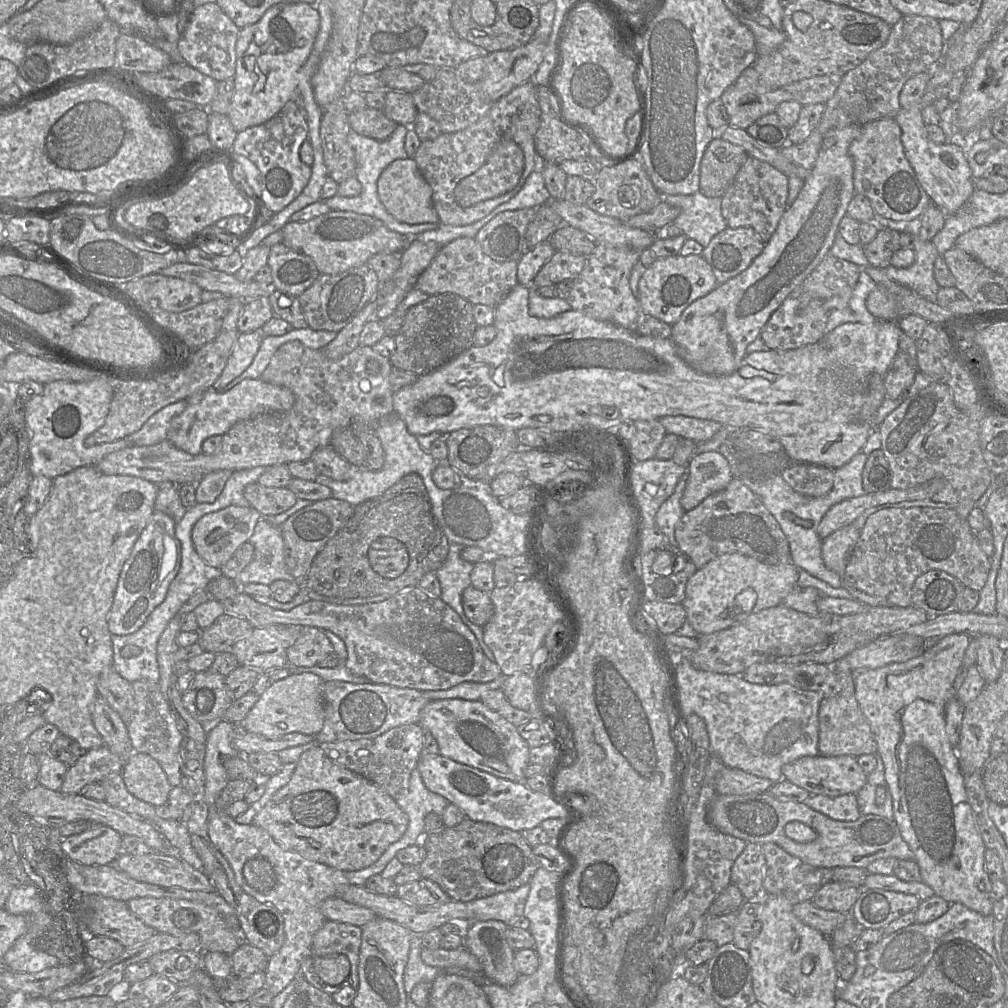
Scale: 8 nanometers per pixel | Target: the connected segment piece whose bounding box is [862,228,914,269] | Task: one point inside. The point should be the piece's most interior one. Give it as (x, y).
(879, 252)

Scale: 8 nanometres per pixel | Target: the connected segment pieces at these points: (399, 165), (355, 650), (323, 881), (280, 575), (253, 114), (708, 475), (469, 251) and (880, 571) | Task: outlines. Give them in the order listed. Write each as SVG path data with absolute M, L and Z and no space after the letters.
M414 158L398 159L389 164L378 179L377 191L387 211L398 221L407 224L440 223L432 202L432 189Z
M419 586L390 595L381 602L361 605L308 600L291 610L279 610L258 602L242 590L234 597L223 600L222 605L226 613L245 618L254 628L282 624L311 626L334 632L346 645L347 668L371 683L420 691L440 691L462 682L490 682L502 675L500 667L485 656L476 637L460 616L440 597L427 594Z
M219 719L207 730L206 754L204 759L205 800L208 806L208 835L210 843L227 859L238 885L250 896L261 903L275 906L284 918L285 942L281 949L269 958L265 986L274 996L279 994L301 970L301 964L310 955L312 939L315 933L327 921L320 906L328 898L338 896L344 888L351 885L346 872L328 865L309 860L299 853L282 849L272 837L255 824L239 824L226 811L219 808L219 797L229 778L224 761L236 755L242 755L233 745L233 736L238 725Z
M262 517L249 539L254 546L251 562L238 575L240 586L259 583L270 586L276 580L295 580L285 563L285 544L281 527L274 526Z
M282 2L270 7L258 22L240 30L236 43L234 94L227 114L237 132L269 121L288 101L294 99L299 71L311 54L319 27L320 15L313 5L305 2Z
M717 451L695 453L687 465L688 482L681 498L683 510L689 511L709 495L724 489L736 471Z
M460 237L440 248L415 288L429 296L454 293L473 305L496 307L518 285L517 270L518 261L497 262L482 251L475 238Z
M888 508L867 518L847 561L843 582L881 599L881 606L908 607L914 581L929 570L947 572L964 587L980 591L990 569L990 558L979 546L976 532L954 508Z

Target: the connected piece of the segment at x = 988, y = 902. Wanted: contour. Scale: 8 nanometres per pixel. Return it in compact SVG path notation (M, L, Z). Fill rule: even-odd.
M949 634L915 658L905 662L891 663L876 669L857 669L852 671L852 678L859 707L870 725L871 732L877 743L877 752L884 763L885 779L893 799L895 822L902 838L914 853L914 860L919 865L922 881L934 890L935 895L940 896L950 904L956 902L962 903L969 909L988 916L993 915L995 901L990 896L992 881L987 875L984 865L984 853L987 848L977 829L972 808L968 801L964 785L964 775L960 768L956 749L951 745L945 729L945 705L948 699L954 696L952 695L953 682L963 664L963 658L970 641L971 637L967 634Z

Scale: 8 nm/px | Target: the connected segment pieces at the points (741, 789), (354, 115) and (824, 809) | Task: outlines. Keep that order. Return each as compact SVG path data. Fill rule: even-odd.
M725 767L717 777L715 789L718 795L745 795L767 792L773 784L767 778L738 768Z
M370 107L349 113L349 123L356 133L378 141L388 139L398 126L383 110Z
M811 794L805 804L810 808L838 821L855 821L860 816L857 795L844 794L837 797Z

